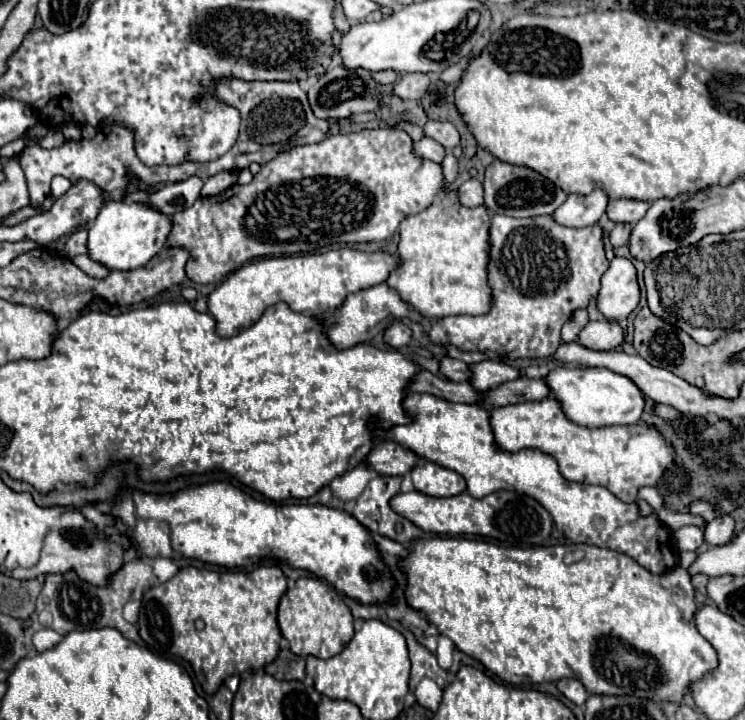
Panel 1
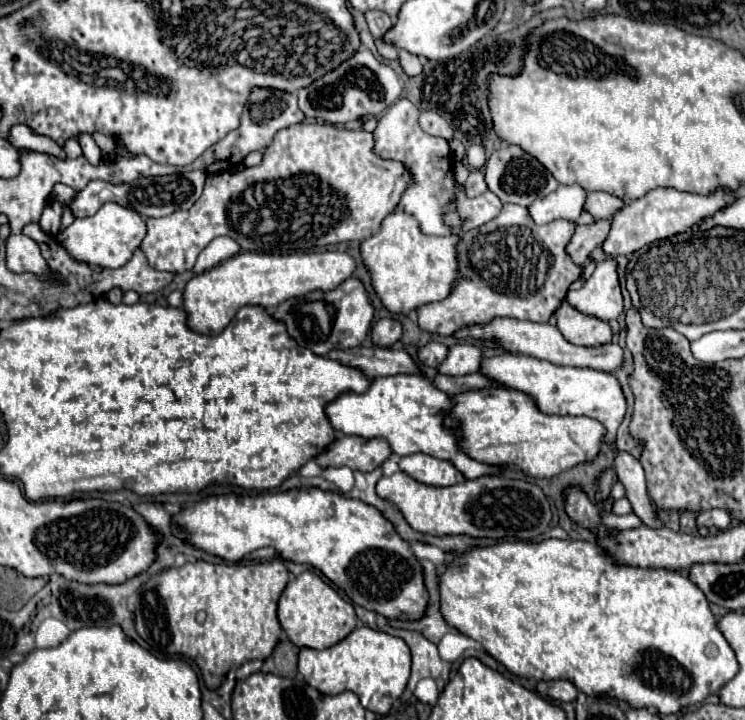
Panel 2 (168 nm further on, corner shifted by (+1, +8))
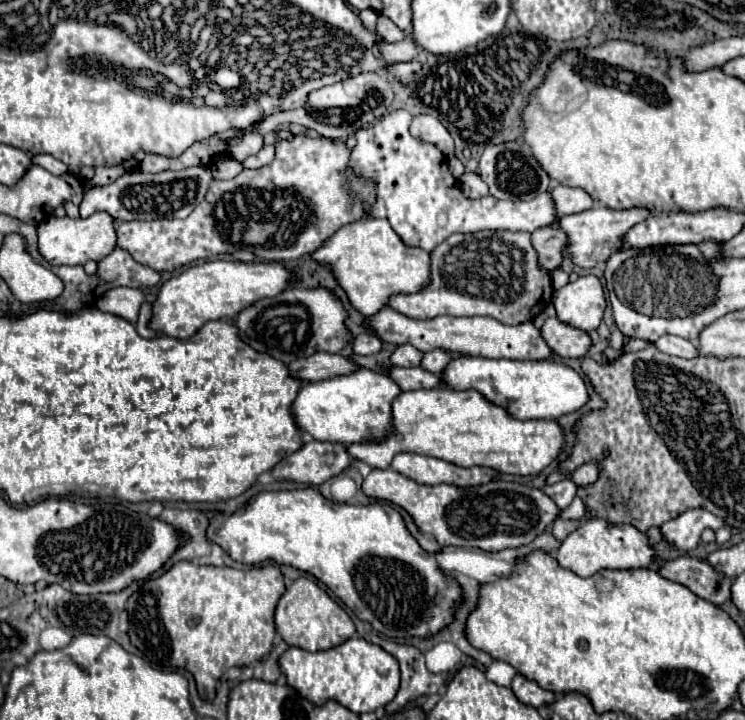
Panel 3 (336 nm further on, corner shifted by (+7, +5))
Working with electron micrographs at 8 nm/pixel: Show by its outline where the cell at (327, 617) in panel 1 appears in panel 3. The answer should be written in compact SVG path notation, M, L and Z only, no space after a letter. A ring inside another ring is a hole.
M305 576L297 578L279 598L275 608L275 626L289 646L297 646L309 652L339 646L341 642L355 636L355 624L349 614L323 588Z

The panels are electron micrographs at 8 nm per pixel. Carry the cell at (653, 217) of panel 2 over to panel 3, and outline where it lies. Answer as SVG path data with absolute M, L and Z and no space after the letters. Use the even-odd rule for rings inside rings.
M597 204L585 212L579 214L571 214L571 216L561 216L557 224L557 228L565 230L569 236L569 246L567 252L573 256L573 262L583 266L583 268L593 268L599 262L609 260L611 254L615 254L617 250L621 250L623 242L625 242L625 234L637 224L643 222L645 218L651 216L651 210L647 208L625 208L625 210L613 210L607 208L603 204Z

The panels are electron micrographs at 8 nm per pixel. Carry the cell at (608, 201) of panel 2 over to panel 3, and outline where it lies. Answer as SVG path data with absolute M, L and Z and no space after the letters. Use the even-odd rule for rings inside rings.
M557 186L555 190L551 190L551 194L553 194L559 216L577 214L577 212L583 212L583 210L589 210L595 206L595 200L589 194L585 194L585 190L581 190L581 188Z

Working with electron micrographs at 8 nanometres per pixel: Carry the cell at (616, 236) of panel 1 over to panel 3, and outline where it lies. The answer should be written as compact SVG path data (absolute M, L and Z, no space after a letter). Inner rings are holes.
M547 226L535 230L531 236L533 236L533 246L539 252L539 266L543 266L549 272L559 268L565 258L565 254L561 254L561 250L565 250L565 232Z

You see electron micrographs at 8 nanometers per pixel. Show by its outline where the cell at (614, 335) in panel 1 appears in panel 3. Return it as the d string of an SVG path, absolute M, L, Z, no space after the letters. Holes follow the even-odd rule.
M549 318L541 334L549 348L561 358L583 358L591 348L591 336L583 330L577 330L559 318Z

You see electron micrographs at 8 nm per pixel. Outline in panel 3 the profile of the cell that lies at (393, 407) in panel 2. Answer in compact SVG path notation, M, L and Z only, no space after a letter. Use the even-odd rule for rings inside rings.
M359 368L347 376L335 376L321 382L305 382L293 402L293 416L301 430L307 430L315 440L363 444L381 442L393 434L391 404L403 390L399 384L375 370Z

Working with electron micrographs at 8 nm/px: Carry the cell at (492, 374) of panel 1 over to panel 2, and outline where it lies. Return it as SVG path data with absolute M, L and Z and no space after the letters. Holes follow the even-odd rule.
M455 343L449 347L445 361L439 365L439 373L443 375L467 375L477 373L481 367L481 351L475 345Z

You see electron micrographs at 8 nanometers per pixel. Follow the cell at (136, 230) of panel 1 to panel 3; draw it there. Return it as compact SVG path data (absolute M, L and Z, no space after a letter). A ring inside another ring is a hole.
M97 212L89 218L47 218L45 222L41 222L37 226L37 234L39 234L39 252L45 256L45 260L53 266L79 266L85 264L87 260L95 260L99 262L101 258L109 256L117 244L117 230L115 230L115 220L105 214L105 212Z

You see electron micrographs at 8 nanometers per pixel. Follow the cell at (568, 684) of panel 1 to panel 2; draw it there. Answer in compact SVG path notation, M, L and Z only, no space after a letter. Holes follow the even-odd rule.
M559 679L559 681L539 681L537 683L537 693L541 697L551 697L555 701L565 701L565 703L573 703L577 697L577 689L573 683Z

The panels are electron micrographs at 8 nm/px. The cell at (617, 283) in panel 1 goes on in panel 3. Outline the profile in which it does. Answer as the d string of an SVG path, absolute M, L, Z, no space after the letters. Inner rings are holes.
M593 274L581 276L579 280L559 288L553 304L561 322L585 332L591 332L601 324L607 308L603 286Z

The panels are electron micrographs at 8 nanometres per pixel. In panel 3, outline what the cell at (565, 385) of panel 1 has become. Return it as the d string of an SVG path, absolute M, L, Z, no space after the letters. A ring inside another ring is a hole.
M461 356L453 358L441 376L447 386L455 390L477 390L493 404L507 408L509 414L519 420L561 418L565 414L581 410L589 402L585 380L573 368L551 360L519 362Z

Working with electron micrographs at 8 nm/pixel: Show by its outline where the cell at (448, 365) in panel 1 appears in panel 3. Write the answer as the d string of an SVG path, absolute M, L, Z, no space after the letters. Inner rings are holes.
M411 344L397 346L397 350L391 354L391 362L393 362L395 366L403 366L403 368L419 366L419 364L421 364L421 358L423 358L423 352L417 350L417 348L411 346Z

